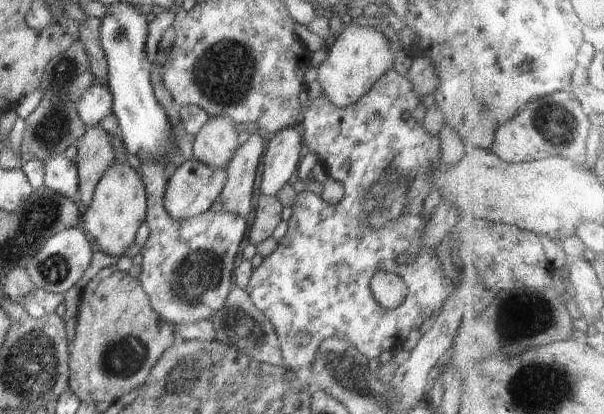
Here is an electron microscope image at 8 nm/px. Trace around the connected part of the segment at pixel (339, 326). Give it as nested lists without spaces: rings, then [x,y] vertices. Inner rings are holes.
[[[395,69],[385,72],[383,76],[373,85],[373,88],[364,94],[363,97],[355,101],[355,104],[349,104],[345,107],[337,107],[322,94],[319,98],[309,101],[304,107],[303,113],[301,114],[299,128],[302,132],[303,138],[305,138],[305,144],[309,147],[309,150],[313,154],[317,154],[319,160],[324,164],[327,169],[328,174],[338,180],[344,186],[345,196],[341,202],[335,204],[329,204],[325,202],[321,195],[312,193],[311,191],[301,191],[296,194],[295,203],[292,205],[292,215],[288,220],[288,229],[279,242],[277,242],[277,248],[267,257],[263,258],[263,262],[257,268],[253,269],[251,272],[251,278],[246,285],[245,290],[249,294],[250,299],[253,301],[255,308],[259,309],[259,312],[263,313],[263,316],[267,317],[267,320],[271,322],[271,326],[275,328],[277,333],[277,340],[279,340],[279,348],[281,348],[281,354],[283,355],[283,360],[285,360],[286,367],[289,369],[296,366],[306,367],[311,369],[313,366],[313,360],[319,352],[319,348],[325,343],[328,338],[343,338],[347,340],[347,344],[353,348],[357,348],[363,356],[368,359],[377,359],[383,352],[387,350],[396,350],[403,345],[409,332],[419,328],[425,320],[431,316],[434,316],[443,306],[445,300],[451,296],[453,288],[455,286],[454,277],[450,273],[450,268],[448,266],[448,256],[447,254],[437,253],[436,250],[426,250],[421,244],[423,244],[423,233],[425,232],[425,225],[428,223],[426,220],[421,220],[419,216],[411,216],[406,214],[413,208],[411,204],[411,199],[415,194],[416,188],[425,185],[425,188],[429,188],[432,184],[433,178],[431,178],[432,173],[442,165],[443,160],[450,155],[451,147],[449,141],[445,137],[445,134],[429,134],[425,127],[423,126],[423,119],[425,118],[426,108],[423,105],[422,99],[417,97],[415,90],[407,77],[397,74]],[[404,114],[409,114],[409,118],[405,118]],[[426,250],[426,254],[423,258],[417,260],[409,260],[405,264],[397,263],[397,257],[403,253],[408,256],[421,257],[421,253]],[[383,270],[385,272],[391,272],[397,274],[399,278],[403,279],[403,282],[408,287],[407,298],[405,302],[398,306],[396,309],[386,309],[383,308],[373,298],[371,294],[371,288],[369,288],[369,282],[373,278],[375,272]],[[297,334],[309,334],[309,344],[307,346],[301,346],[295,338]]]

